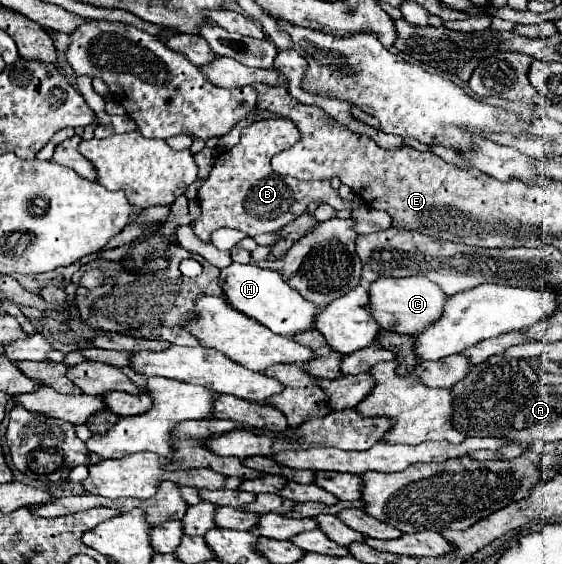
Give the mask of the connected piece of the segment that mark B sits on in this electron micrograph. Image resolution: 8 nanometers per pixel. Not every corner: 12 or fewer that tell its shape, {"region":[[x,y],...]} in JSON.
{"region":[[286,118],[242,128],[216,158],[192,226],[202,242],[218,228],[276,232],[314,200],[352,210],[328,180],[272,170],[294,146]]}

